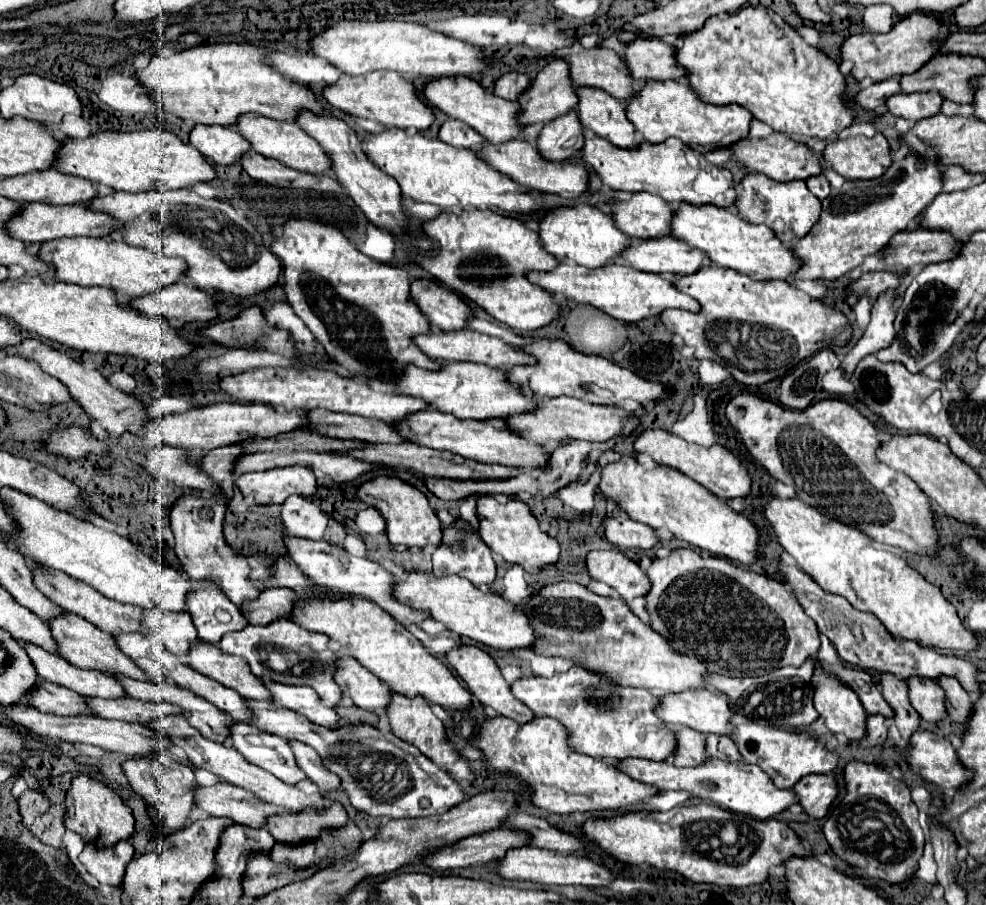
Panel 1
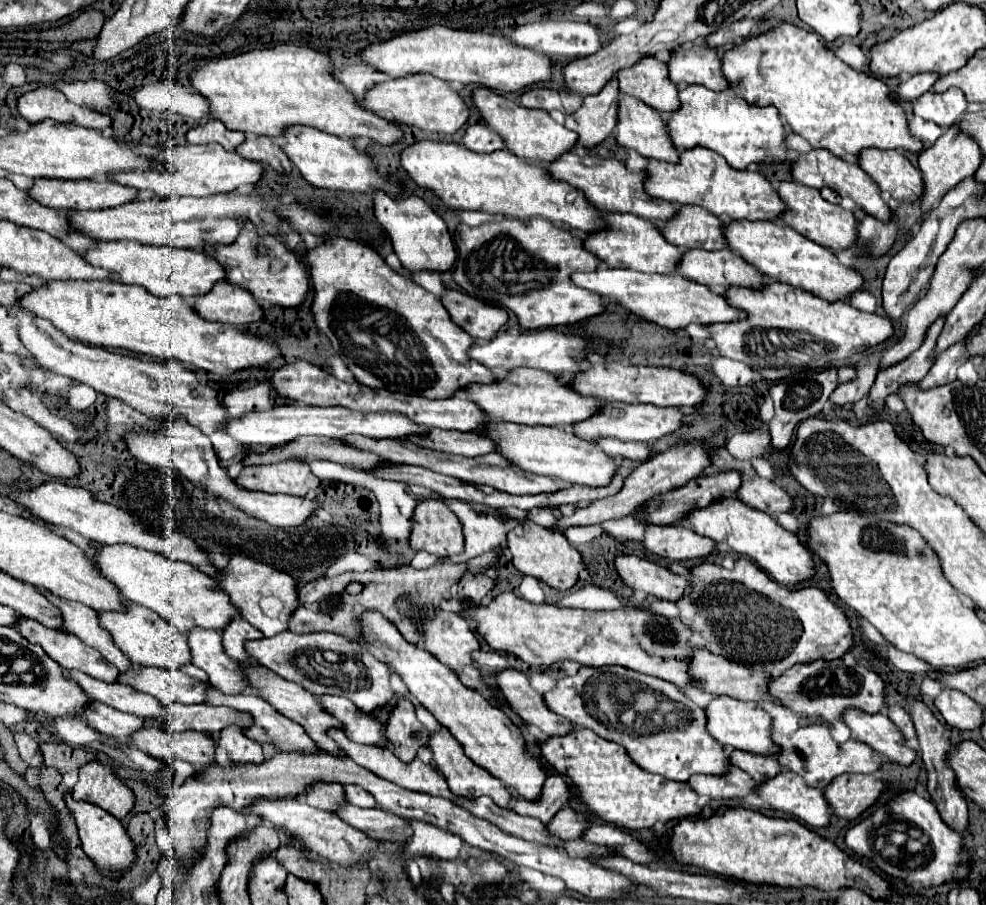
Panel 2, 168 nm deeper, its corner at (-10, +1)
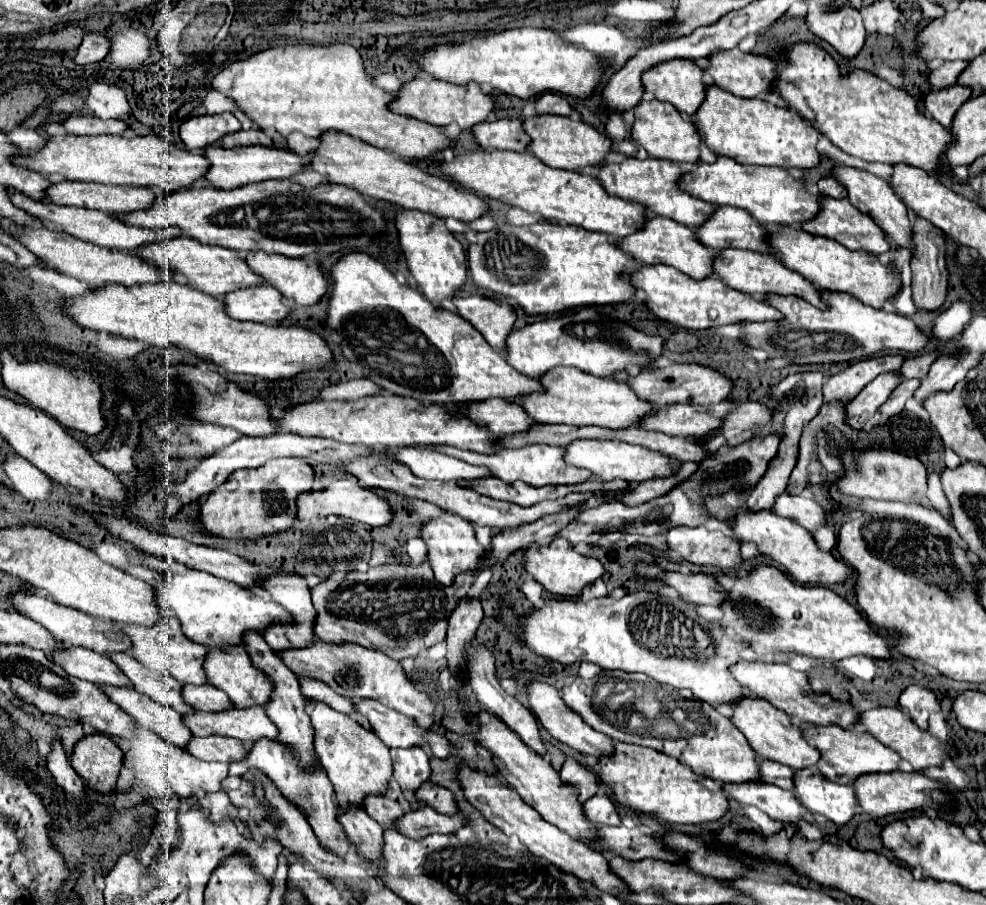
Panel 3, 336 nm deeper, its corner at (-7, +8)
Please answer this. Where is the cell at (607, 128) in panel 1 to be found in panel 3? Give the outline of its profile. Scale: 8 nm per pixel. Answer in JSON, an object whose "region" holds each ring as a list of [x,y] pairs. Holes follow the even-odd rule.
{"region":[[[642,100],[634,108],[634,126],[632,126],[632,140],[646,148],[650,158],[664,158],[676,162],[690,162],[696,164],[700,158],[700,136],[690,120],[686,120],[672,104],[660,100]]]}

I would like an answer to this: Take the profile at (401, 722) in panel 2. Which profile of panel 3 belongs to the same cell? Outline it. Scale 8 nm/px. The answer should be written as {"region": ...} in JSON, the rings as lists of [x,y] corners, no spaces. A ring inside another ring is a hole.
{"region":[[[390,748],[390,754],[394,762],[394,780],[400,784],[412,808],[418,808],[420,804],[414,798],[414,792],[430,778],[428,754],[422,748]]]}

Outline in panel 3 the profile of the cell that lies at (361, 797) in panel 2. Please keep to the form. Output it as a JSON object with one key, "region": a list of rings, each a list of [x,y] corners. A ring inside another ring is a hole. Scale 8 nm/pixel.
{"region":[[[376,794],[364,798],[364,810],[368,812],[368,816],[372,816],[382,826],[390,826],[396,818],[404,814],[404,810],[400,808],[396,800],[388,796],[376,796]]]}

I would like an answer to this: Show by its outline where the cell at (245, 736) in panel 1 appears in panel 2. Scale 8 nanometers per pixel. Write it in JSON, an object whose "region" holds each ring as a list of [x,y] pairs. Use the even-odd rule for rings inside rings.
{"region":[[[317,783],[317,785],[307,789],[307,803],[311,807],[335,813],[347,803],[347,799],[345,799],[341,785],[337,785],[337,783]]]}

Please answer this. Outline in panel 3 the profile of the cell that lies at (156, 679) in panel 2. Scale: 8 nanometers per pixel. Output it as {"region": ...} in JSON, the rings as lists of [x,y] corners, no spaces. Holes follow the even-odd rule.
{"region":[[[188,684],[182,688],[184,688],[184,700],[188,700],[188,704],[192,704],[196,710],[218,712],[232,708],[228,696],[212,684]]]}

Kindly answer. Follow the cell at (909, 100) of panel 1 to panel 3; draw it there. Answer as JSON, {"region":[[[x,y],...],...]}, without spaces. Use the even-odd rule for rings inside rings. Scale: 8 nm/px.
{"region":[[[952,86],[952,88],[942,88],[936,92],[930,92],[924,98],[924,112],[930,114],[936,122],[940,122],[944,128],[952,124],[952,118],[956,110],[970,98],[970,88],[966,86]]]}

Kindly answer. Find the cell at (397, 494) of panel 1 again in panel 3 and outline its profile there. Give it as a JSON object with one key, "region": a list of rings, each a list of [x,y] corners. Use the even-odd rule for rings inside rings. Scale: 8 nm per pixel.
{"region":[[[442,510],[442,514],[438,518],[432,518],[430,522],[422,524],[422,532],[420,532],[424,544],[428,546],[428,562],[436,574],[436,580],[440,584],[450,586],[454,576],[462,570],[474,570],[478,566],[478,558],[484,556],[484,546],[478,544],[478,540],[474,538],[474,528],[472,524],[468,524],[464,518]]]}

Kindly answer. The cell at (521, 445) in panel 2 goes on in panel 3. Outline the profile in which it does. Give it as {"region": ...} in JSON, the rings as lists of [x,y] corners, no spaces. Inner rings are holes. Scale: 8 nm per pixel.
{"region":[[[576,440],[574,444],[568,444],[564,448],[564,460],[568,460],[568,464],[572,464],[572,466],[590,470],[594,476],[598,476],[604,482],[620,478],[630,484],[640,484],[650,478],[670,476],[680,464],[678,460],[674,460],[666,454],[652,452],[652,450],[646,450],[646,448],[640,448],[634,444],[626,444],[626,442],[612,442],[612,440]]]}

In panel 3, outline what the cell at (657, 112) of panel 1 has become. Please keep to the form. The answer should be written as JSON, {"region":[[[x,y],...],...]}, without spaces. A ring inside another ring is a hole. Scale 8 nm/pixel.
{"region":[[[718,86],[706,88],[704,104],[694,114],[696,132],[700,132],[702,142],[714,150],[716,154],[728,156],[744,166],[780,166],[780,168],[814,168],[820,162],[816,142],[818,142],[818,130],[814,130],[810,124],[806,124],[796,112],[788,108],[778,108],[774,104],[768,104],[758,98],[740,98],[730,92],[720,90]]]}

